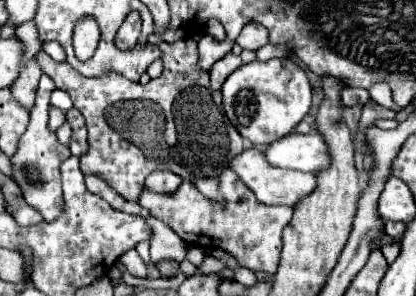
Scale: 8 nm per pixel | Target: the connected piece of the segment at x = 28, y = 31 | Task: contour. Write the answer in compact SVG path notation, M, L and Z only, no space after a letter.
M34 20L20 24L20 26L16 28L16 38L18 38L18 40L24 44L24 48L26 48L26 54L24 54L24 58L22 58L22 64L24 64L30 56L34 56L34 54L38 54L38 52L42 50L42 42L38 40L38 30L34 28Z

